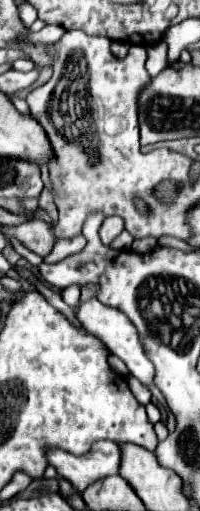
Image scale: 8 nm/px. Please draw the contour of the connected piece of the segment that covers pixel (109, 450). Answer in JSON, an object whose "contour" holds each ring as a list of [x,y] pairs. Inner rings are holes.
{"contour":[[[100,440],[84,456],[72,456],[64,450],[48,450],[50,464],[66,478],[78,492],[84,492],[90,484],[116,476],[120,472],[122,452],[116,442]]]}

